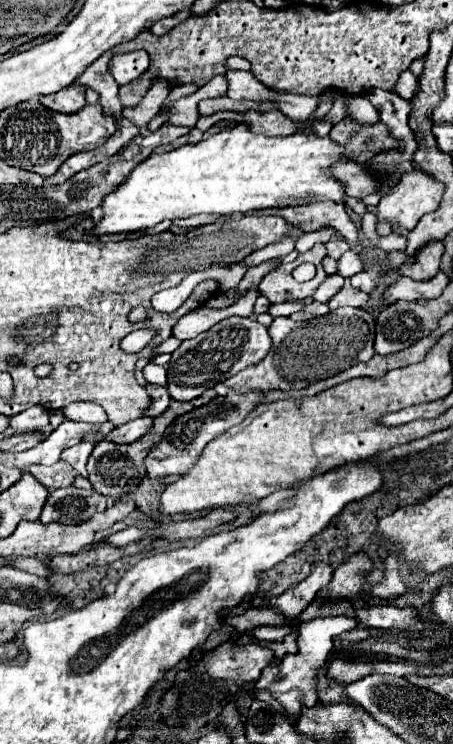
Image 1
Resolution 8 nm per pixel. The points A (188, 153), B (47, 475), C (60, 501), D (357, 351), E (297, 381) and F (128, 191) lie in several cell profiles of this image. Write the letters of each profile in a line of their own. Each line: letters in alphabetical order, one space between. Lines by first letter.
A F
B
C
D E

